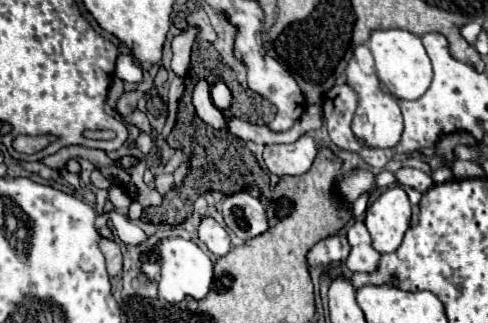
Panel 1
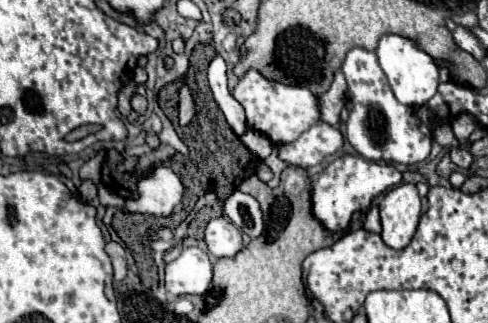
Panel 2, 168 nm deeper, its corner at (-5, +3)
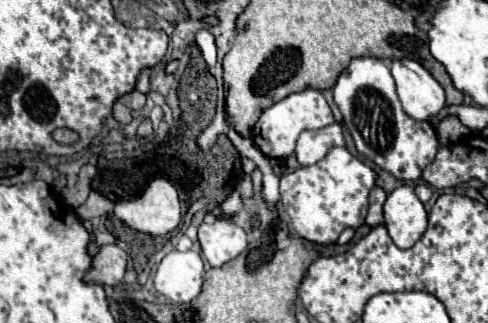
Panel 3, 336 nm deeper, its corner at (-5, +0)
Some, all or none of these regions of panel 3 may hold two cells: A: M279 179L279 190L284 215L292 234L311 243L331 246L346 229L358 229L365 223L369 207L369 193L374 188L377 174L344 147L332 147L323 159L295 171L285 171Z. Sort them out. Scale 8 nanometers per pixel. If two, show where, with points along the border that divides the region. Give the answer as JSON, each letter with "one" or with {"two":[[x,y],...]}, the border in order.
{"A":"one"}

